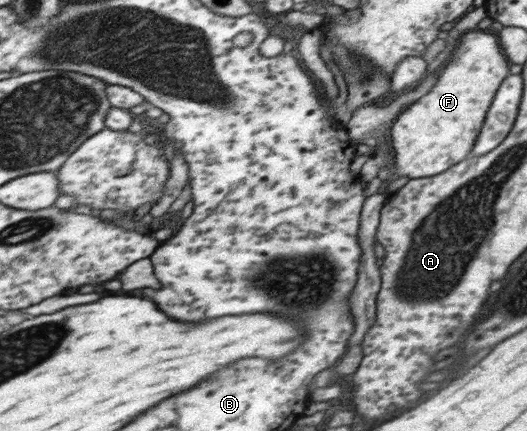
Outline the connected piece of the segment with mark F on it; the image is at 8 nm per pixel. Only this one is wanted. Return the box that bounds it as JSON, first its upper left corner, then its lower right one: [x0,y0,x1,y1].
[389,32,507,177]

